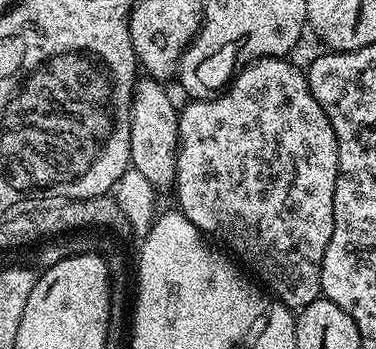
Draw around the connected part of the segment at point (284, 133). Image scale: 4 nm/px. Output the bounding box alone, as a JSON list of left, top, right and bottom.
[174,56,340,310]

